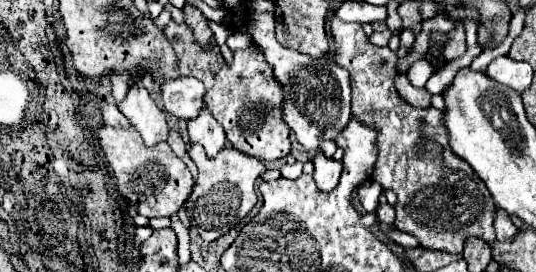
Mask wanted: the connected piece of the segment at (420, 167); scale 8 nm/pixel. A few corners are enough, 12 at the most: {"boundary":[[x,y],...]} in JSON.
{"boundary":[[332,16],[352,116],[376,132],[372,180],[422,248],[494,242],[486,184],[442,110],[394,90],[398,56]]}

